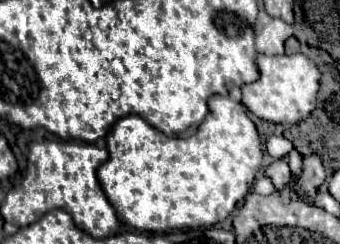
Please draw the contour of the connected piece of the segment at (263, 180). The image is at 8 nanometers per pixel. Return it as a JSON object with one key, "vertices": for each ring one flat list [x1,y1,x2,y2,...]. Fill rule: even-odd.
{"vertices":[[261,175,253,183,253,191,259,193,259,195,269,195,273,191,273,181,267,175]]}

